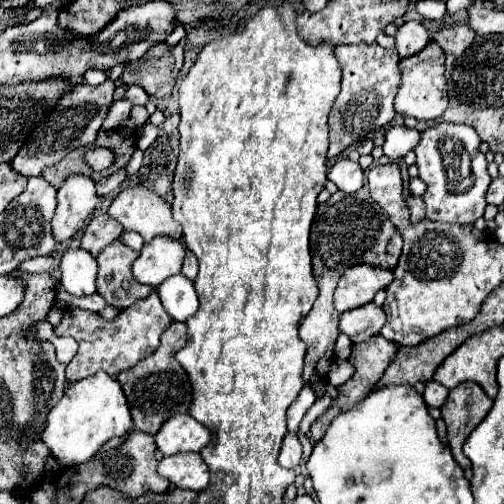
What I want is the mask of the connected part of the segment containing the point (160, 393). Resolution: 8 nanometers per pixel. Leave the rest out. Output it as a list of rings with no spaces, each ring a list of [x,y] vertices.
[[[173,321],[169,325],[169,329],[161,335],[161,347],[151,357],[139,361],[135,367],[117,375],[117,379],[125,391],[125,397],[129,401],[133,429],[155,435],[169,417],[173,417],[177,413],[189,413],[191,399],[193,399],[191,381],[187,377],[187,371],[175,359],[175,353],[185,343],[187,343],[187,325]]]

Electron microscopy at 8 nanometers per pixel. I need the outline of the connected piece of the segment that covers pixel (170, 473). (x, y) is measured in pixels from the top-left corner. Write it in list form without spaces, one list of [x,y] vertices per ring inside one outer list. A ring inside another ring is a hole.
[[[179,453],[159,461],[159,475],[175,487],[201,493],[209,487],[209,469],[199,453]]]

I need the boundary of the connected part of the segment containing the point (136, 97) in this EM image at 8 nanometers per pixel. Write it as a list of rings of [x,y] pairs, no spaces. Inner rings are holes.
[[[131,85],[129,89],[127,89],[127,95],[125,95],[133,105],[145,105],[147,101],[149,101],[149,95],[143,91],[143,89],[139,89],[139,87],[135,87],[135,85]]]

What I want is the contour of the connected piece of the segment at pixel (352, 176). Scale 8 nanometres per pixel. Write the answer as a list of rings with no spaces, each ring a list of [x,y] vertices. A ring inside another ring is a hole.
[[[339,159],[331,171],[329,181],[333,181],[343,193],[355,193],[363,185],[363,171],[361,167],[351,159]]]

